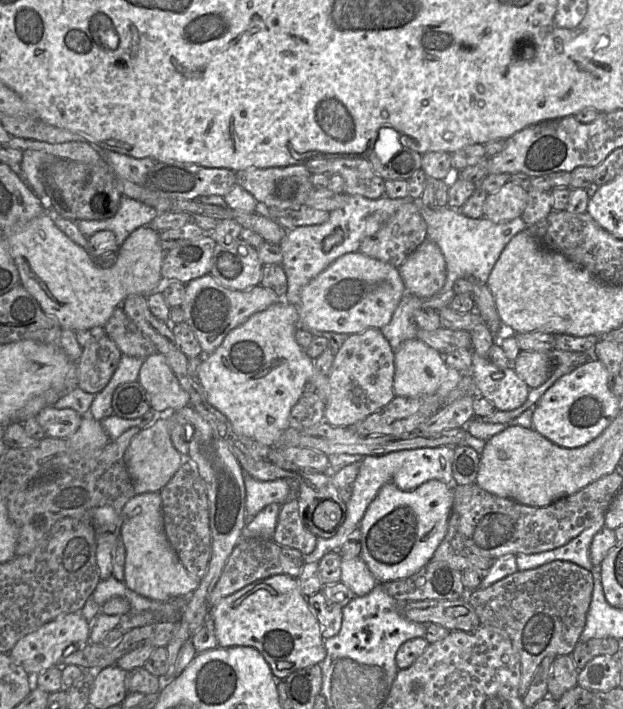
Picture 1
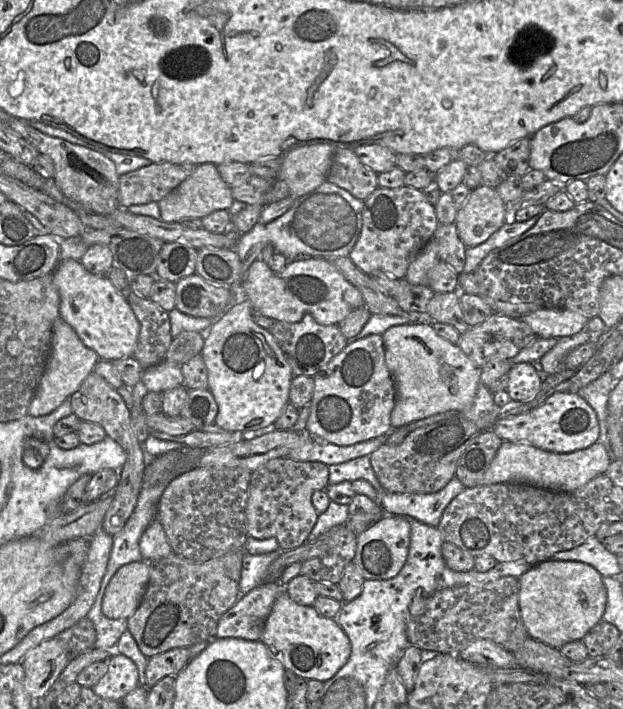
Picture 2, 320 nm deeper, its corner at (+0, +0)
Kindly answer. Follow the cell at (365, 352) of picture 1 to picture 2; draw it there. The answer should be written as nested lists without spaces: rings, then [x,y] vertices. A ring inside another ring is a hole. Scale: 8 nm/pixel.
[[[368,335],[348,344],[332,358],[325,370],[313,379],[314,391],[306,426],[311,438],[338,446],[350,446],[385,434],[388,437],[391,429],[397,429],[391,426],[391,413],[395,406],[396,391],[385,362],[384,342],[381,335]]]

